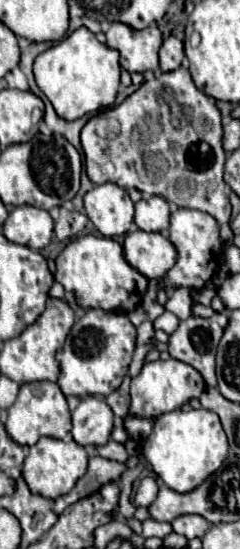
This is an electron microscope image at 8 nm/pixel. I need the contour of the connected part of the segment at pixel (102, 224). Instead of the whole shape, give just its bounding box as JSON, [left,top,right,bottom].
[85,183,133,237]

